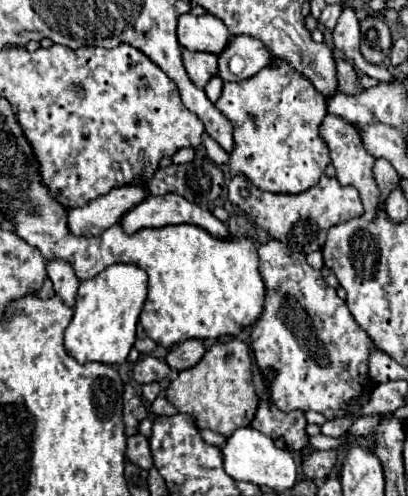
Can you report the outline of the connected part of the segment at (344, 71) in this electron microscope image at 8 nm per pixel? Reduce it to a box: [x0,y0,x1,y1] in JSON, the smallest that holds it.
[337,60,365,94]

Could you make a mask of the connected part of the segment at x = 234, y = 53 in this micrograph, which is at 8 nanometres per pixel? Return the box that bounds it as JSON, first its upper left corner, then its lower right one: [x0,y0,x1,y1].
[219,34,271,82]

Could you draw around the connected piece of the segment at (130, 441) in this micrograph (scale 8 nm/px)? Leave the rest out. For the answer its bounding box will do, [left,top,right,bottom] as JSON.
[127,432,153,470]

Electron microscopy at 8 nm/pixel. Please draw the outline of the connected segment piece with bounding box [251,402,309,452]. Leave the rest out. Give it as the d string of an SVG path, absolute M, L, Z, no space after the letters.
M271 402L261 404L251 426L269 438L283 438L285 444L295 452L305 452L309 448L309 438L305 432L307 420L301 410L285 414Z

